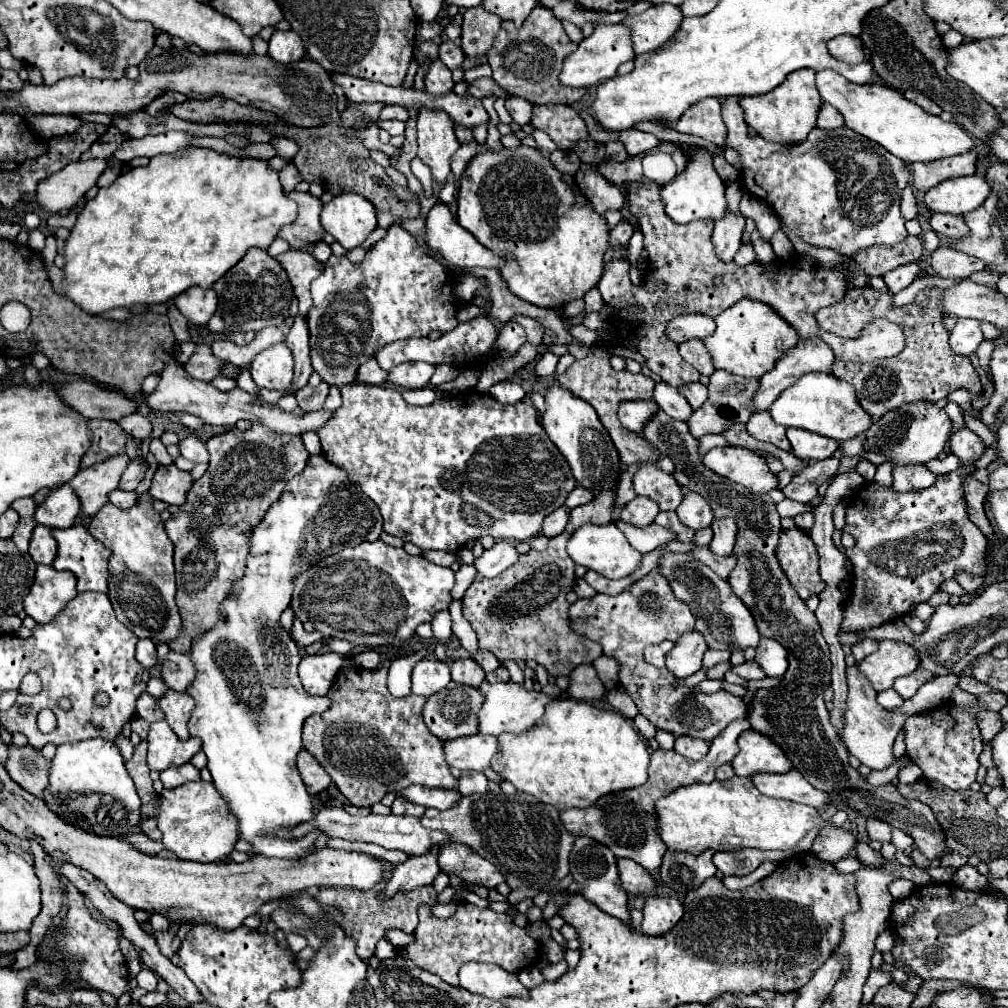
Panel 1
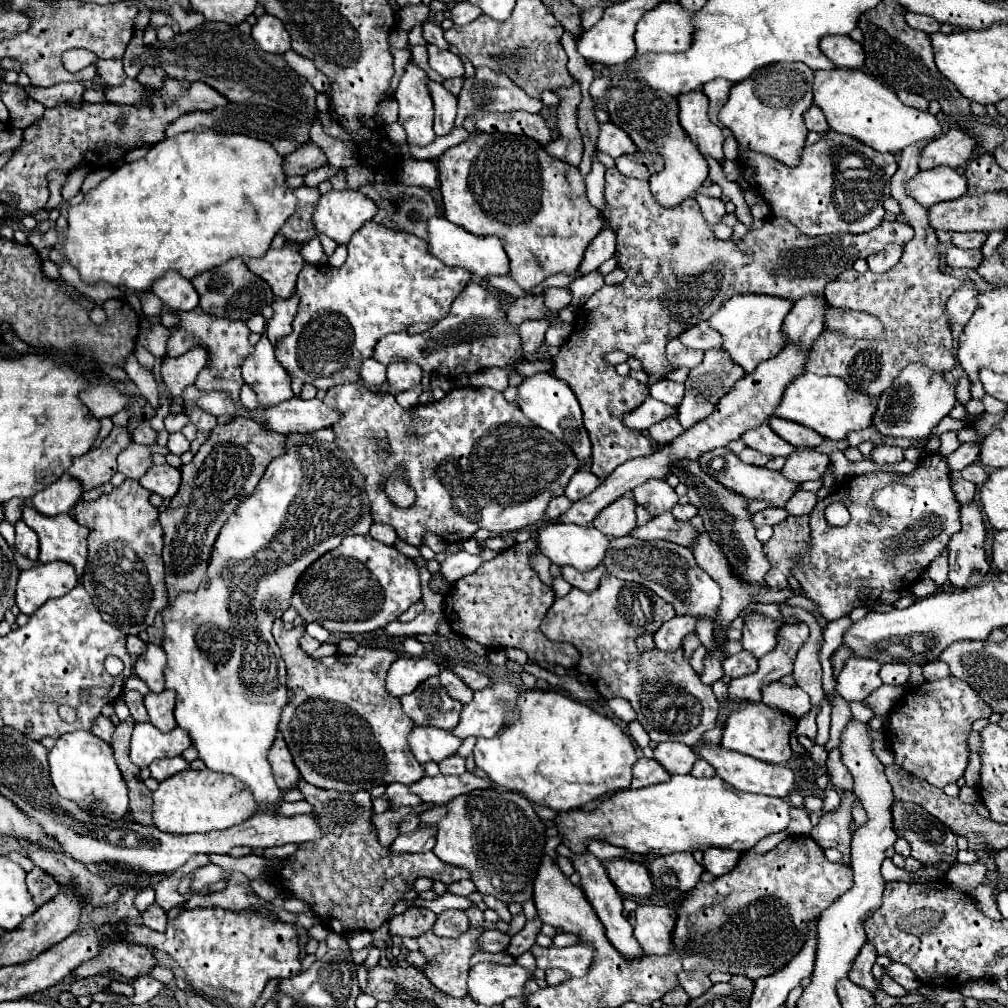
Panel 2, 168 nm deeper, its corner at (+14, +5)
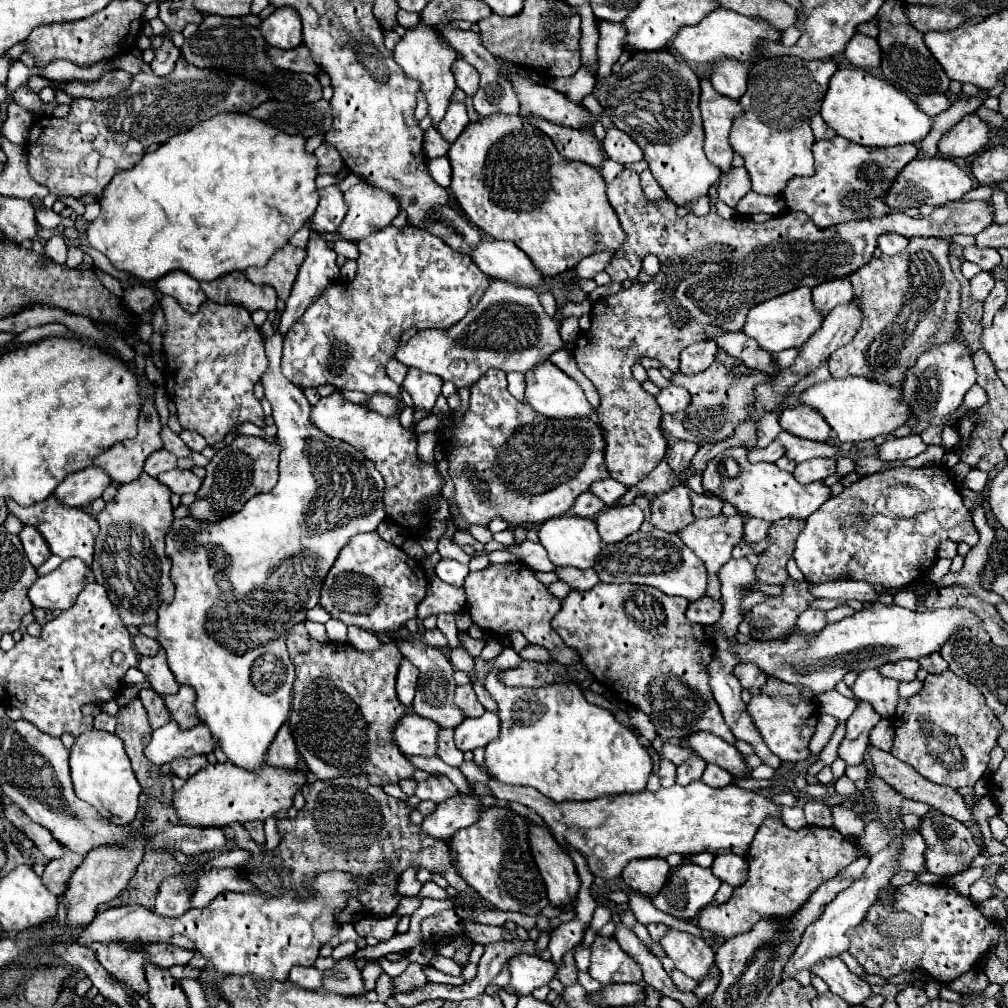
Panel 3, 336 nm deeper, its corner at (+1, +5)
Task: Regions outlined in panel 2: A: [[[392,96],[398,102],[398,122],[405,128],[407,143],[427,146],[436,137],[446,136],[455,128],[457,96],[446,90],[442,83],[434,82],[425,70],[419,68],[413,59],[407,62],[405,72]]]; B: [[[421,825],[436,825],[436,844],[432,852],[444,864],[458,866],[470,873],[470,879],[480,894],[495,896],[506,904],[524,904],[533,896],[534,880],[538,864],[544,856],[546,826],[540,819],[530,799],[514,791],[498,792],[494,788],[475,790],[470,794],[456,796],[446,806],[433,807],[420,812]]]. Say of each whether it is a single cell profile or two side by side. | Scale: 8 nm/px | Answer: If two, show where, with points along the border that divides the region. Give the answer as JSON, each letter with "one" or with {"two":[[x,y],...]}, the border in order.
{"A":{"two":[[430,79],[427,85],[433,104],[432,127],[436,136]]},"B":"one"}

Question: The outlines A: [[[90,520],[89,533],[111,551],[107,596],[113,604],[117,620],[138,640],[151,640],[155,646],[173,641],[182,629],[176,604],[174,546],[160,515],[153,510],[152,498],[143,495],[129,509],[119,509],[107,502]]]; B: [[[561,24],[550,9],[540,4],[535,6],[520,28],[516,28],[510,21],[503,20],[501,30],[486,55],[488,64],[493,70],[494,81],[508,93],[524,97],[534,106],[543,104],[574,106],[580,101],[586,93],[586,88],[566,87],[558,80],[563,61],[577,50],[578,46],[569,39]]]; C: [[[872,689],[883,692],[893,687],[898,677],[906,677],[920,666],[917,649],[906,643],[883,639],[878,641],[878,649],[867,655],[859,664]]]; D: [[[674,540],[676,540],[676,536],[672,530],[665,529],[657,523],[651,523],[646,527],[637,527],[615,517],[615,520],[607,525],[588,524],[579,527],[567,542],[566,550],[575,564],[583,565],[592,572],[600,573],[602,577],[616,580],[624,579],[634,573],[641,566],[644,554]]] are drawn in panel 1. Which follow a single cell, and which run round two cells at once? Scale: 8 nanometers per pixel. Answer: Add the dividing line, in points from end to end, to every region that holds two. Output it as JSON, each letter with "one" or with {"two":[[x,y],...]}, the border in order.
{"A":"one","B":"one","C":"one","D":{"two":[[614,521],[614,524],[624,535],[628,543],[639,553],[643,554]]}}

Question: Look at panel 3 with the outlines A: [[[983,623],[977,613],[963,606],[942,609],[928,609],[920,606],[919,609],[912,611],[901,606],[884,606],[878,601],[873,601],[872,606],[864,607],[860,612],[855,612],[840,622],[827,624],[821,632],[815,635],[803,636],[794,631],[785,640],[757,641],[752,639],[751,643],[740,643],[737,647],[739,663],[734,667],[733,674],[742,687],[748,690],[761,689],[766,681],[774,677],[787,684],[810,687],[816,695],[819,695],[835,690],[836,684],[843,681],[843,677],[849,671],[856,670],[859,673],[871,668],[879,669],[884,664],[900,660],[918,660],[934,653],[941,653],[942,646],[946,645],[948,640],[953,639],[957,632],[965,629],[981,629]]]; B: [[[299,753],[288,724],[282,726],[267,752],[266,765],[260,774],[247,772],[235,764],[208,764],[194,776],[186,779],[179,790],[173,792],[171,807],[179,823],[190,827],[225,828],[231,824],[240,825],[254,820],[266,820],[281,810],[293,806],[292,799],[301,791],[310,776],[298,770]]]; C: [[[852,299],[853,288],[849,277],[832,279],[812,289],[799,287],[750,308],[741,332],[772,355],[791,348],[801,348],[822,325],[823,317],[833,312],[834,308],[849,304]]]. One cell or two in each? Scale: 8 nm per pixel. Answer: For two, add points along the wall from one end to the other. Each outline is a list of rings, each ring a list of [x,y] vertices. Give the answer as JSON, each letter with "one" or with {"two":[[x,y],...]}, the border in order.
{"A":{"two":[[739,663],[752,660],[770,677]]},"B":{"two":[[266,763],[280,769],[297,770]]},"C":{"two":[[811,289],[812,306],[822,317]]}}

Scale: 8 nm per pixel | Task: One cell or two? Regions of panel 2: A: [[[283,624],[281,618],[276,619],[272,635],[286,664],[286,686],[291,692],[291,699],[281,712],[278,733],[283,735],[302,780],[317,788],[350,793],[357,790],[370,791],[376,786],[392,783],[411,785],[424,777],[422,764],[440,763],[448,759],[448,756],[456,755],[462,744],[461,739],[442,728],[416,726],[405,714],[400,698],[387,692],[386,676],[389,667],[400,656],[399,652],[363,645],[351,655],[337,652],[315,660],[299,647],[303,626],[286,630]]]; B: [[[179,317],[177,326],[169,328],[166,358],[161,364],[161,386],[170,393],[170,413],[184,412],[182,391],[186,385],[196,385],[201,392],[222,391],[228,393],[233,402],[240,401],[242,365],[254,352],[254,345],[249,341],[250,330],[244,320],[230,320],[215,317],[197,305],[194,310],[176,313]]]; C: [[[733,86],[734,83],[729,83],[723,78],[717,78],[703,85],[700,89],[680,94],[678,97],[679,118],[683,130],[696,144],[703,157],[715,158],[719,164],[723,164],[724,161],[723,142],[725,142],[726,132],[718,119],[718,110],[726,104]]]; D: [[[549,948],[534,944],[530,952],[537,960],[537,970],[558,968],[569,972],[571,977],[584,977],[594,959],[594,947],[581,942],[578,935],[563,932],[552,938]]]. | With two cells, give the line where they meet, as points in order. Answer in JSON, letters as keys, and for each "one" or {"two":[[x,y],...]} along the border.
{"A":{"two":[[415,726],[407,734],[407,744],[412,755],[421,764]]},"B":{"two":[[166,357],[176,357],[193,347],[201,347],[206,352],[206,358],[194,384]]},"C":{"two":[[701,88],[708,100],[708,117],[723,130]]},"D":{"two":[[579,940],[577,943],[566,947],[559,947],[553,944]]}}

